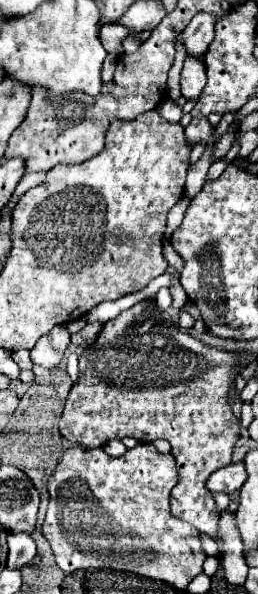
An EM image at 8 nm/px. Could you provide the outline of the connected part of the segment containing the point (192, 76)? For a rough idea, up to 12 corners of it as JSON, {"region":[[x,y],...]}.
{"region":[[194,55],[184,61],[180,85],[186,99],[198,99],[206,67]]}

